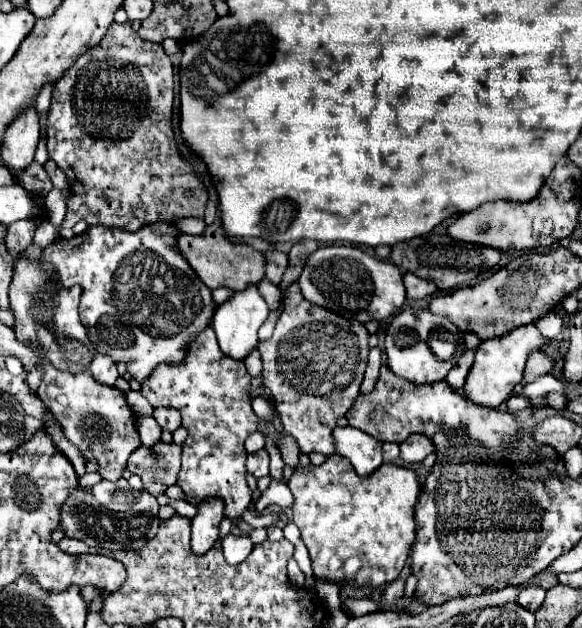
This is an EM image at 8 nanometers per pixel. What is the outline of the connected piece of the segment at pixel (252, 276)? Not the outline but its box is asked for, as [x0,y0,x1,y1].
[179,218,265,292]

